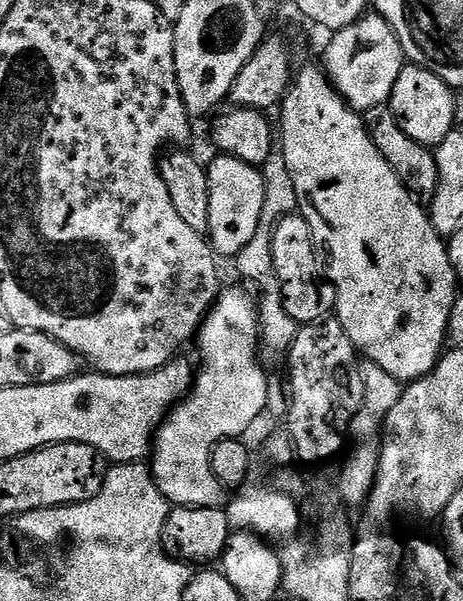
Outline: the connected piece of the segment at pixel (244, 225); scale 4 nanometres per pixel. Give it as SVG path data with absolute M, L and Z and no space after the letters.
M217 155L217 160L207 165L210 186L210 222L206 233L213 252L221 257L234 258L254 238L262 218L262 202L266 202L264 173L257 165L247 164L237 156Z

